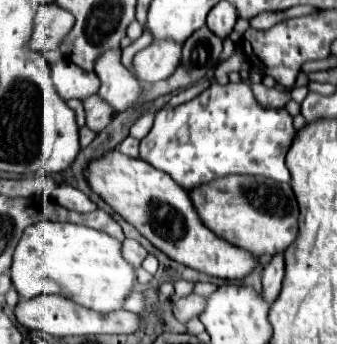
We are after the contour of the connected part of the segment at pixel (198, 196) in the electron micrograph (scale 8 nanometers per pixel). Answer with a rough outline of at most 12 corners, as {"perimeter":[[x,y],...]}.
{"perimeter":[[231,175],[191,191],[201,221],[261,259],[297,241],[289,183]]}

